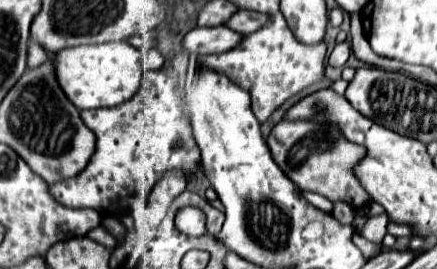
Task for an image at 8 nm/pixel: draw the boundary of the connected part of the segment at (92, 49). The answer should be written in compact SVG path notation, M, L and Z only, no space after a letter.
M106 42L98 46L76 46L56 52L54 72L66 98L78 110L116 106L134 96L140 86L144 56L130 42Z

